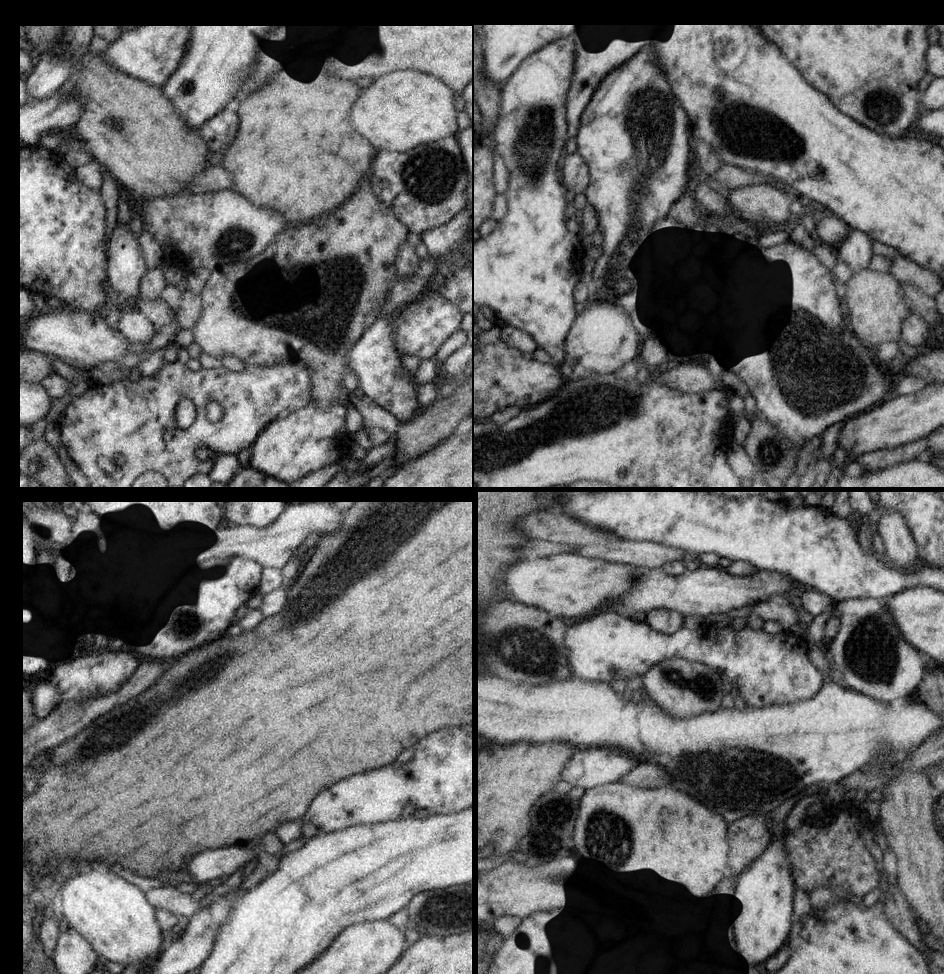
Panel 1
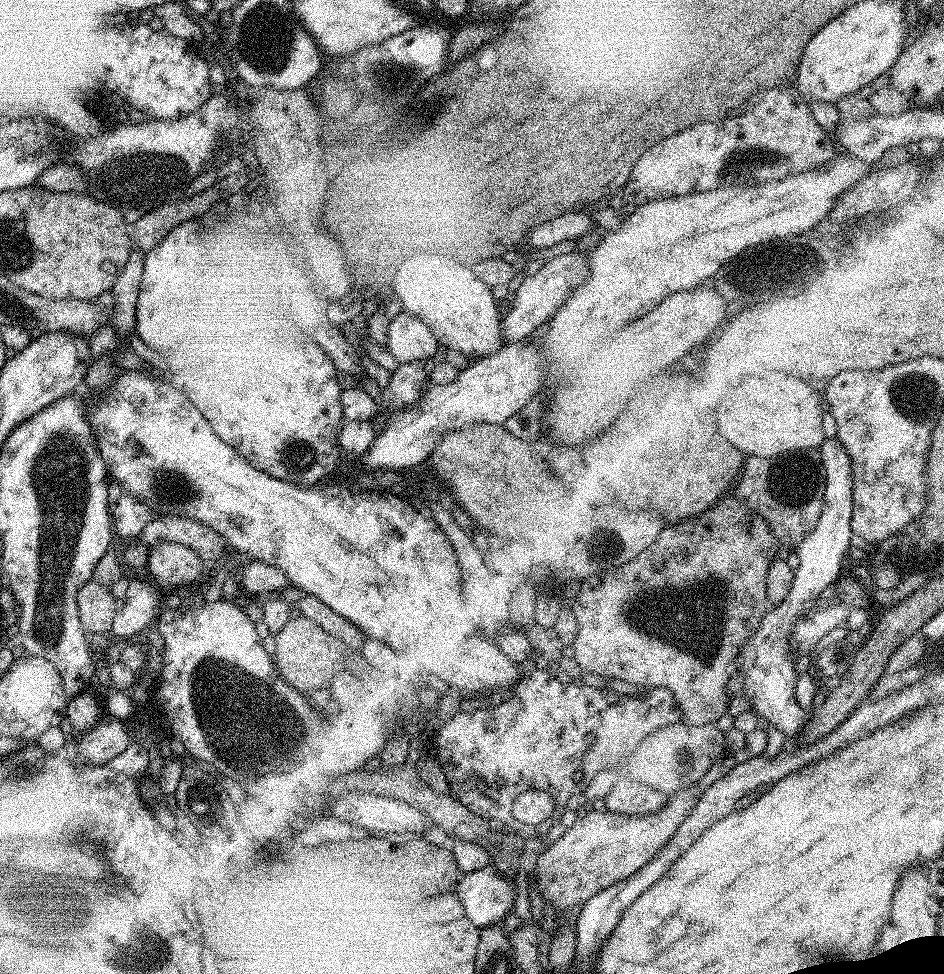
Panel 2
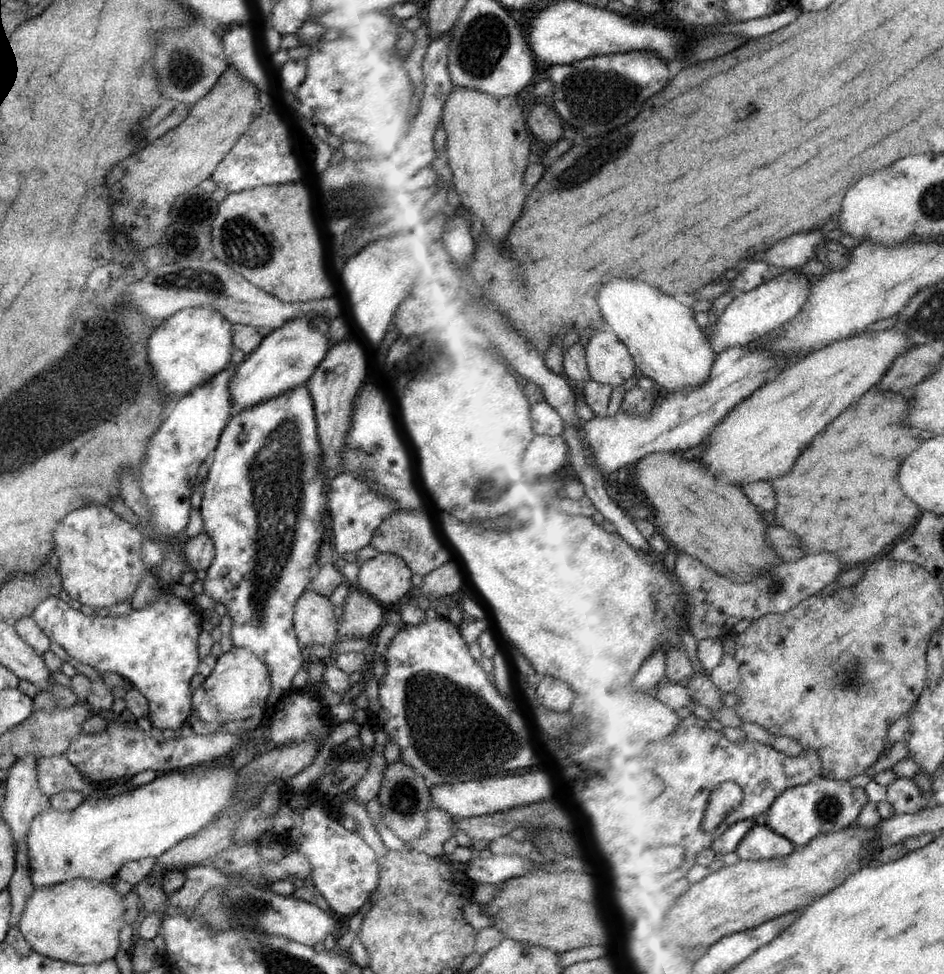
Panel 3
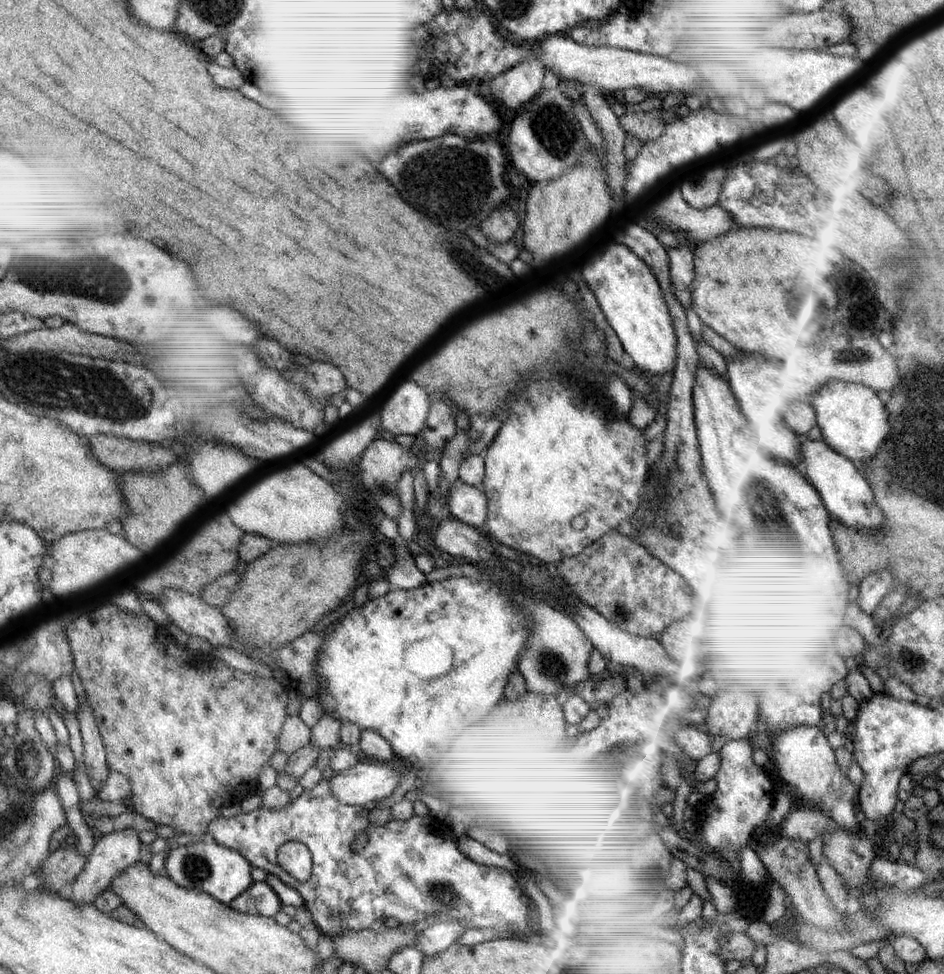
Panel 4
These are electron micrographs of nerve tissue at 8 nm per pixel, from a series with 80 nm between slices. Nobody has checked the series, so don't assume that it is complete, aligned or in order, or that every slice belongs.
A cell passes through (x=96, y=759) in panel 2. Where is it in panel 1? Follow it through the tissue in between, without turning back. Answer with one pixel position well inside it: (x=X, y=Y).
(x=689, y=378)

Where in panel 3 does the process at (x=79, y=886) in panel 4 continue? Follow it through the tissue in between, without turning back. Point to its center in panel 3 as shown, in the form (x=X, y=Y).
(x=903, y=795)

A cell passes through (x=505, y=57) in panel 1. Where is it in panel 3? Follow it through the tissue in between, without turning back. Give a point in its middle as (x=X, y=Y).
(x=190, y=348)

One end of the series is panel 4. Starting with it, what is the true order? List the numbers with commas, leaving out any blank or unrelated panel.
4, 3, 2, 1

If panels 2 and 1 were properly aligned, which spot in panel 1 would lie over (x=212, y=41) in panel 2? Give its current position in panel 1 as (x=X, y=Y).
(x=825, y=643)

